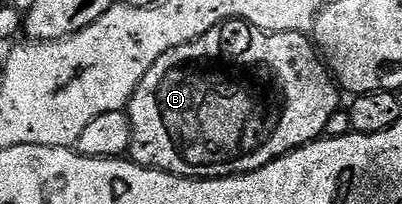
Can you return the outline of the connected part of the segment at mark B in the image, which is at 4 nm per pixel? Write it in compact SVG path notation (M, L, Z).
M228 19L219 27L213 27L211 31L204 33L204 37L188 45L168 49L168 53L164 53L164 57L160 57L160 61L156 61L156 65L152 65L148 73L144 73L144 79L130 99L128 108L132 129L128 158L131 163L139 163L141 167L150 167L153 171L163 171L169 175L183 175L185 179L226 179L230 175L247 175L249 171L260 169L290 151L323 138L326 135L328 117L340 110L338 95L340 96L340 88L310 35L262 31L242 19Z

